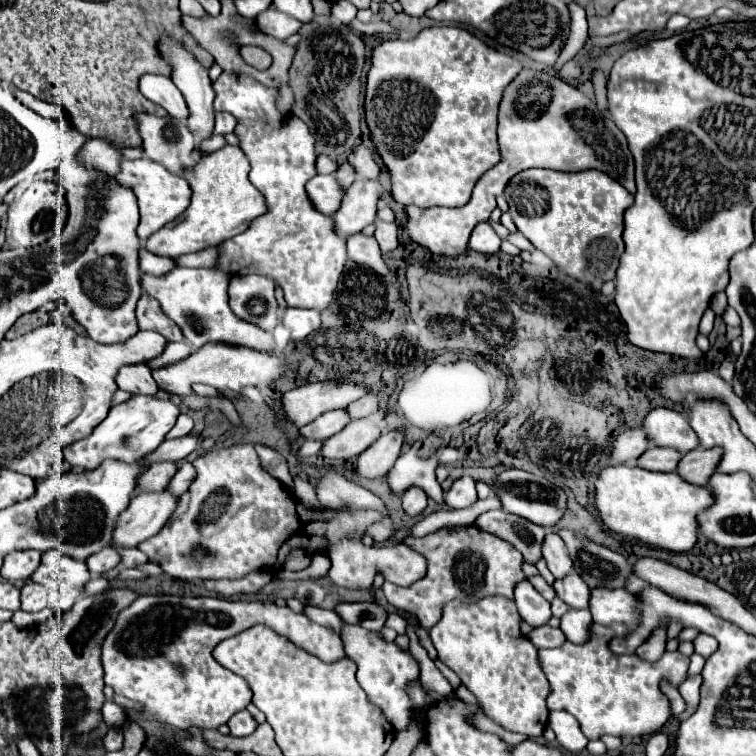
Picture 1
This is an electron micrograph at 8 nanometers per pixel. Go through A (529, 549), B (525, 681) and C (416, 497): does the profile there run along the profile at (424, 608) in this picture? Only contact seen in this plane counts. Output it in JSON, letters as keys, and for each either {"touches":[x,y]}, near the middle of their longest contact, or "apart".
{"A":{"touches":[501,539]},"B":{"touches":[467,602]},"C":"apart"}

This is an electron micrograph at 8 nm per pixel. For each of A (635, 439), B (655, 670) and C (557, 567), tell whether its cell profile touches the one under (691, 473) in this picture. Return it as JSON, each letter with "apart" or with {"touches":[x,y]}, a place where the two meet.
{"A":"apart","B":"apart","C":"apart"}

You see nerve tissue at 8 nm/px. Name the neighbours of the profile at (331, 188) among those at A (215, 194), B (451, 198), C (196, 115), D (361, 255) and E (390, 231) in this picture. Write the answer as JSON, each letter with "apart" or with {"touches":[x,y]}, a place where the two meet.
{"A":"apart","B":"apart","C":"apart","D":"apart","E":"apart"}

